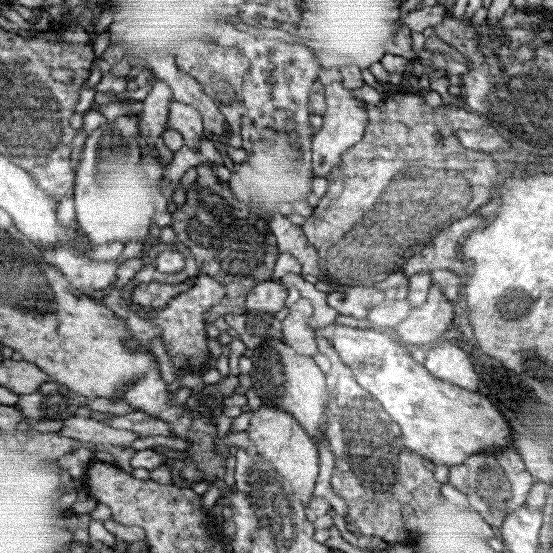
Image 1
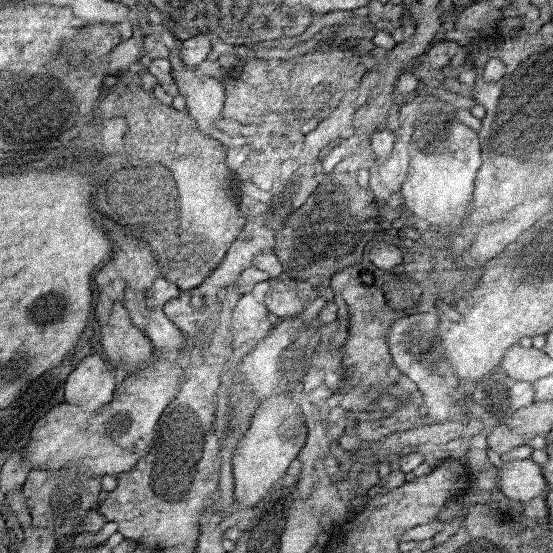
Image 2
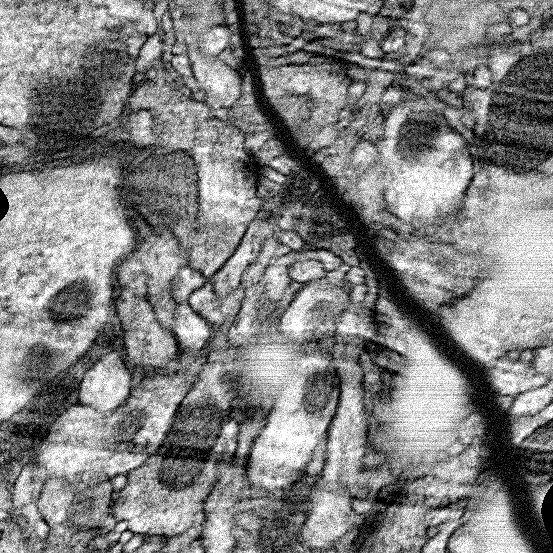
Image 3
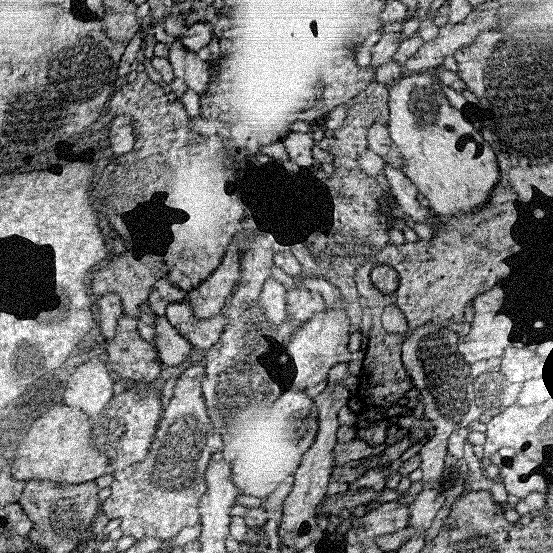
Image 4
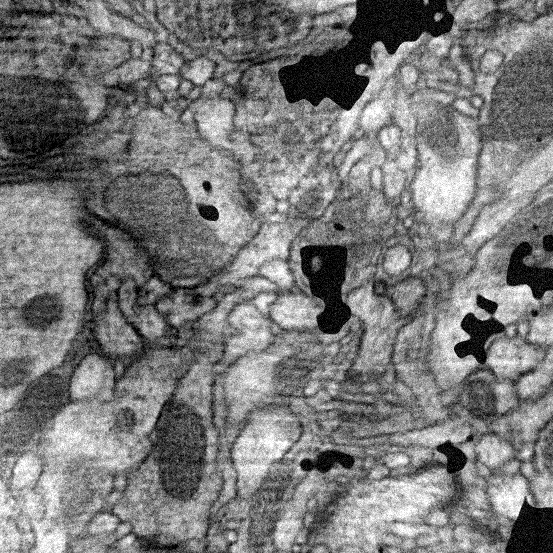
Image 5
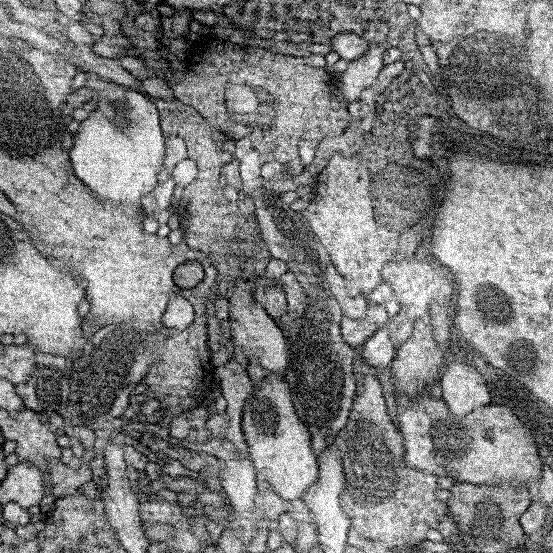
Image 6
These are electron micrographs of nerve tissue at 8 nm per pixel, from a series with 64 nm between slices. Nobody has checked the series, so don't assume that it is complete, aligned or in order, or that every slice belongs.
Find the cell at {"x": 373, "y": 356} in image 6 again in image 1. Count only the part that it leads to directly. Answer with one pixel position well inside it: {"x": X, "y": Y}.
{"x": 391, "y": 313}

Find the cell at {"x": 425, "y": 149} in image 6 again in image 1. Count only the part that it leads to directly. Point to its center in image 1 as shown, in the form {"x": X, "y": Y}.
{"x": 488, "y": 138}

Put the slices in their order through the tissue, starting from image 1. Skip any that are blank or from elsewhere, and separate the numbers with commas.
1, 5, 2, 3, 4, 6

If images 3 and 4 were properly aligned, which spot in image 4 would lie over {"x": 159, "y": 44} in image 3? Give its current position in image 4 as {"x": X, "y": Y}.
{"x": 141, "y": 46}

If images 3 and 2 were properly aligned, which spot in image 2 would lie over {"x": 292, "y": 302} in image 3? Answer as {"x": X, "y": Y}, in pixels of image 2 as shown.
{"x": 266, "y": 337}

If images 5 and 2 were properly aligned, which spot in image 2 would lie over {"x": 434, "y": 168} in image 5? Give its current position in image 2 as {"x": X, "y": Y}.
{"x": 428, "y": 177}

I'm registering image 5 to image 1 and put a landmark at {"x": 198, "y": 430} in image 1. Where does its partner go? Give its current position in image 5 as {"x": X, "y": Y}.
{"x": 350, "y": 430}

